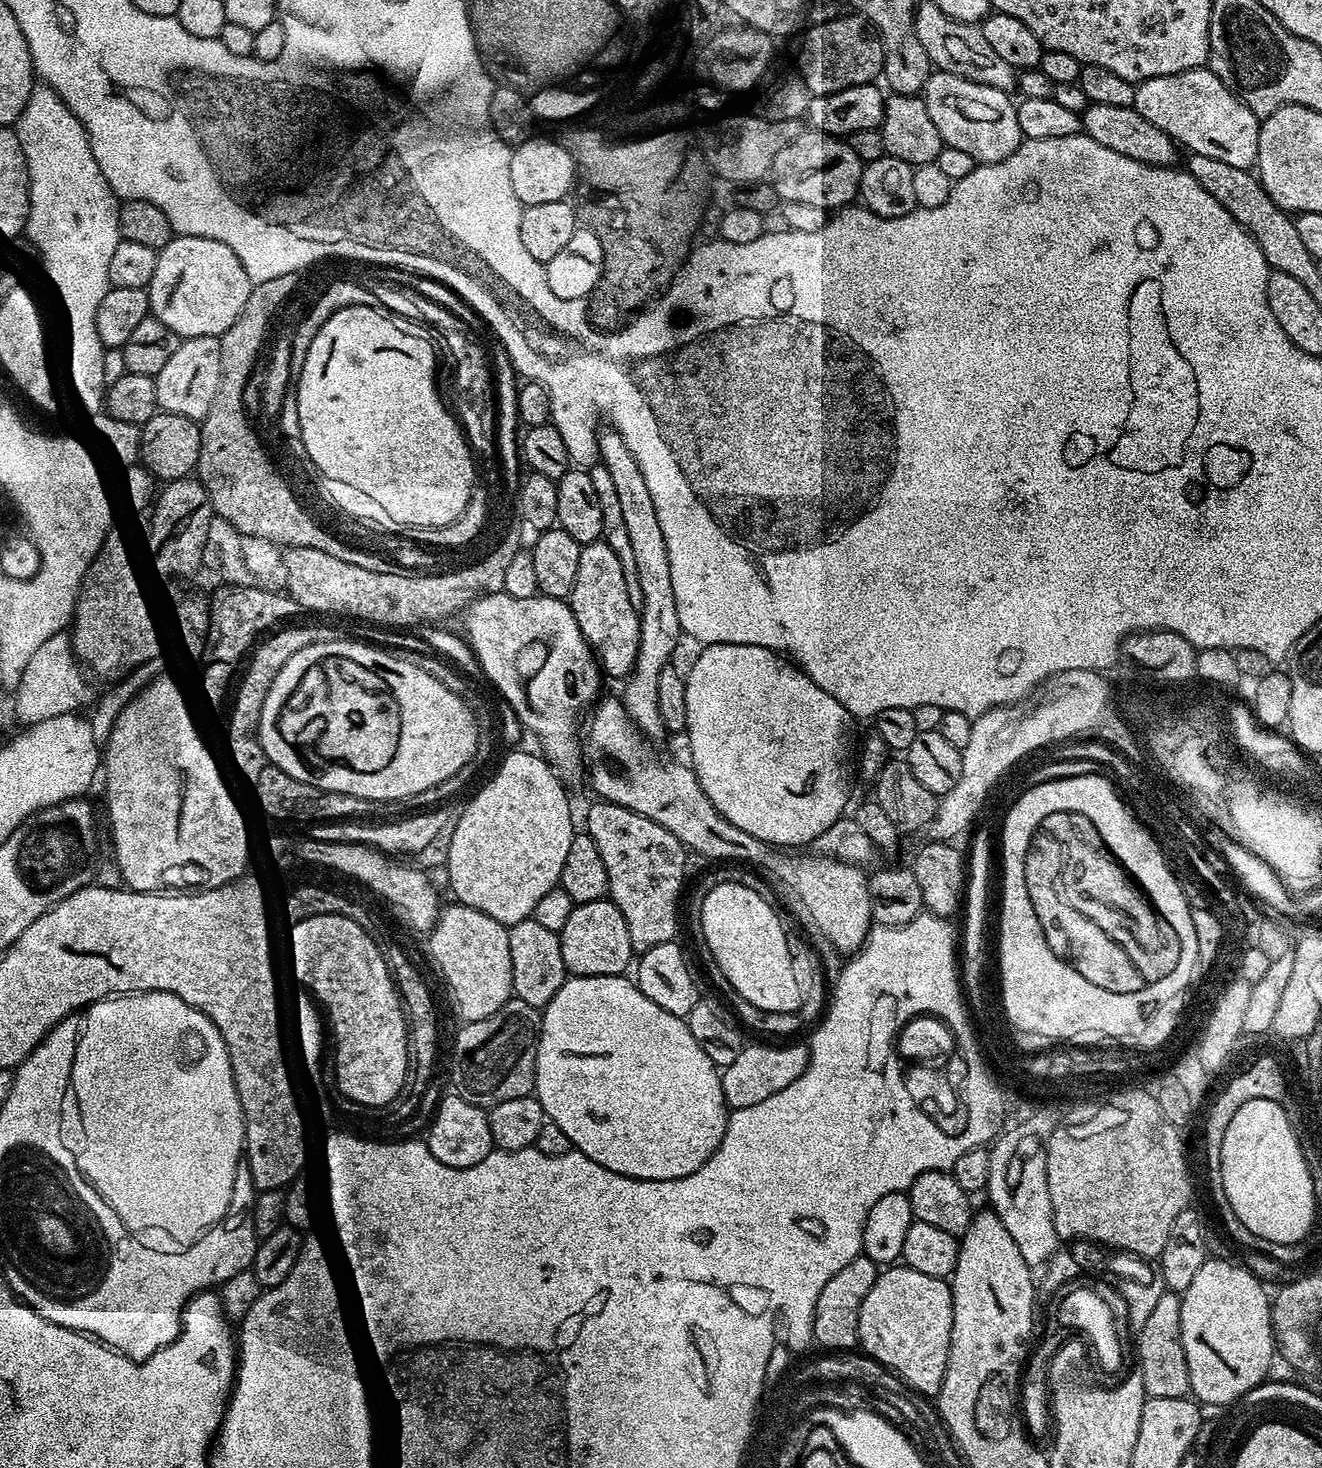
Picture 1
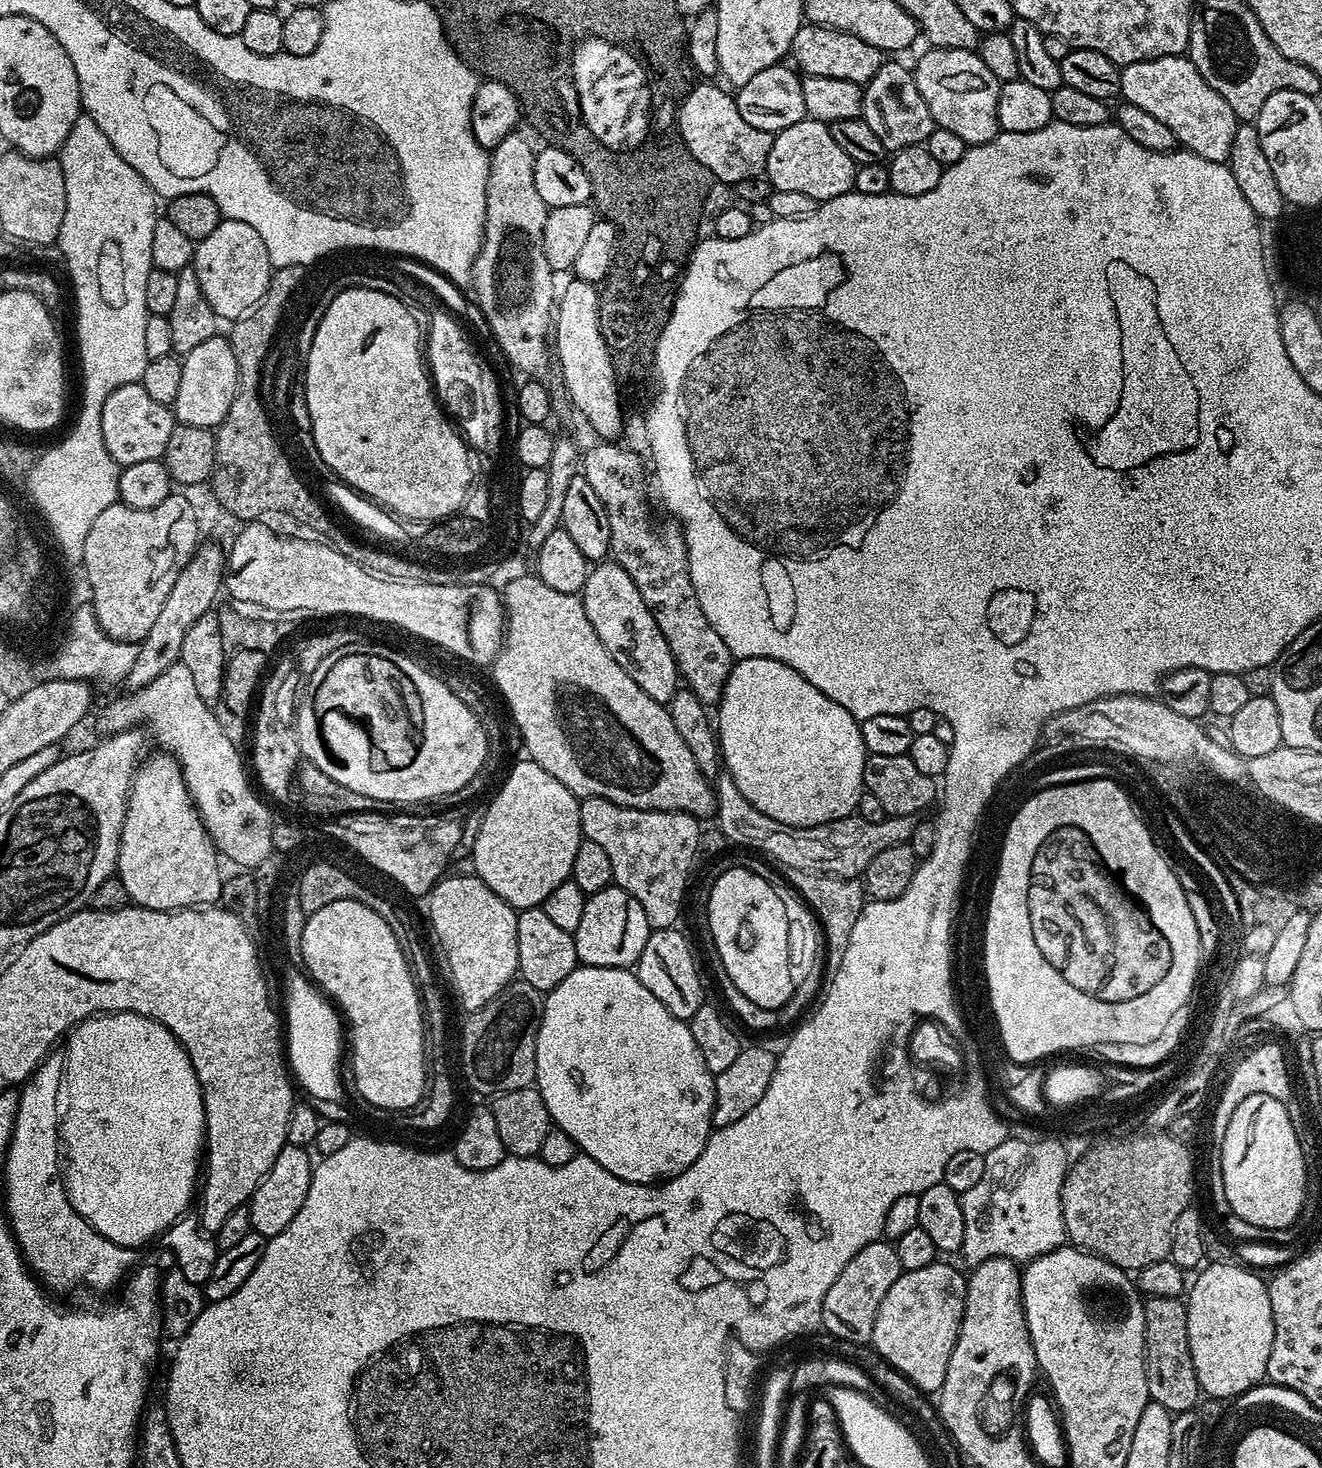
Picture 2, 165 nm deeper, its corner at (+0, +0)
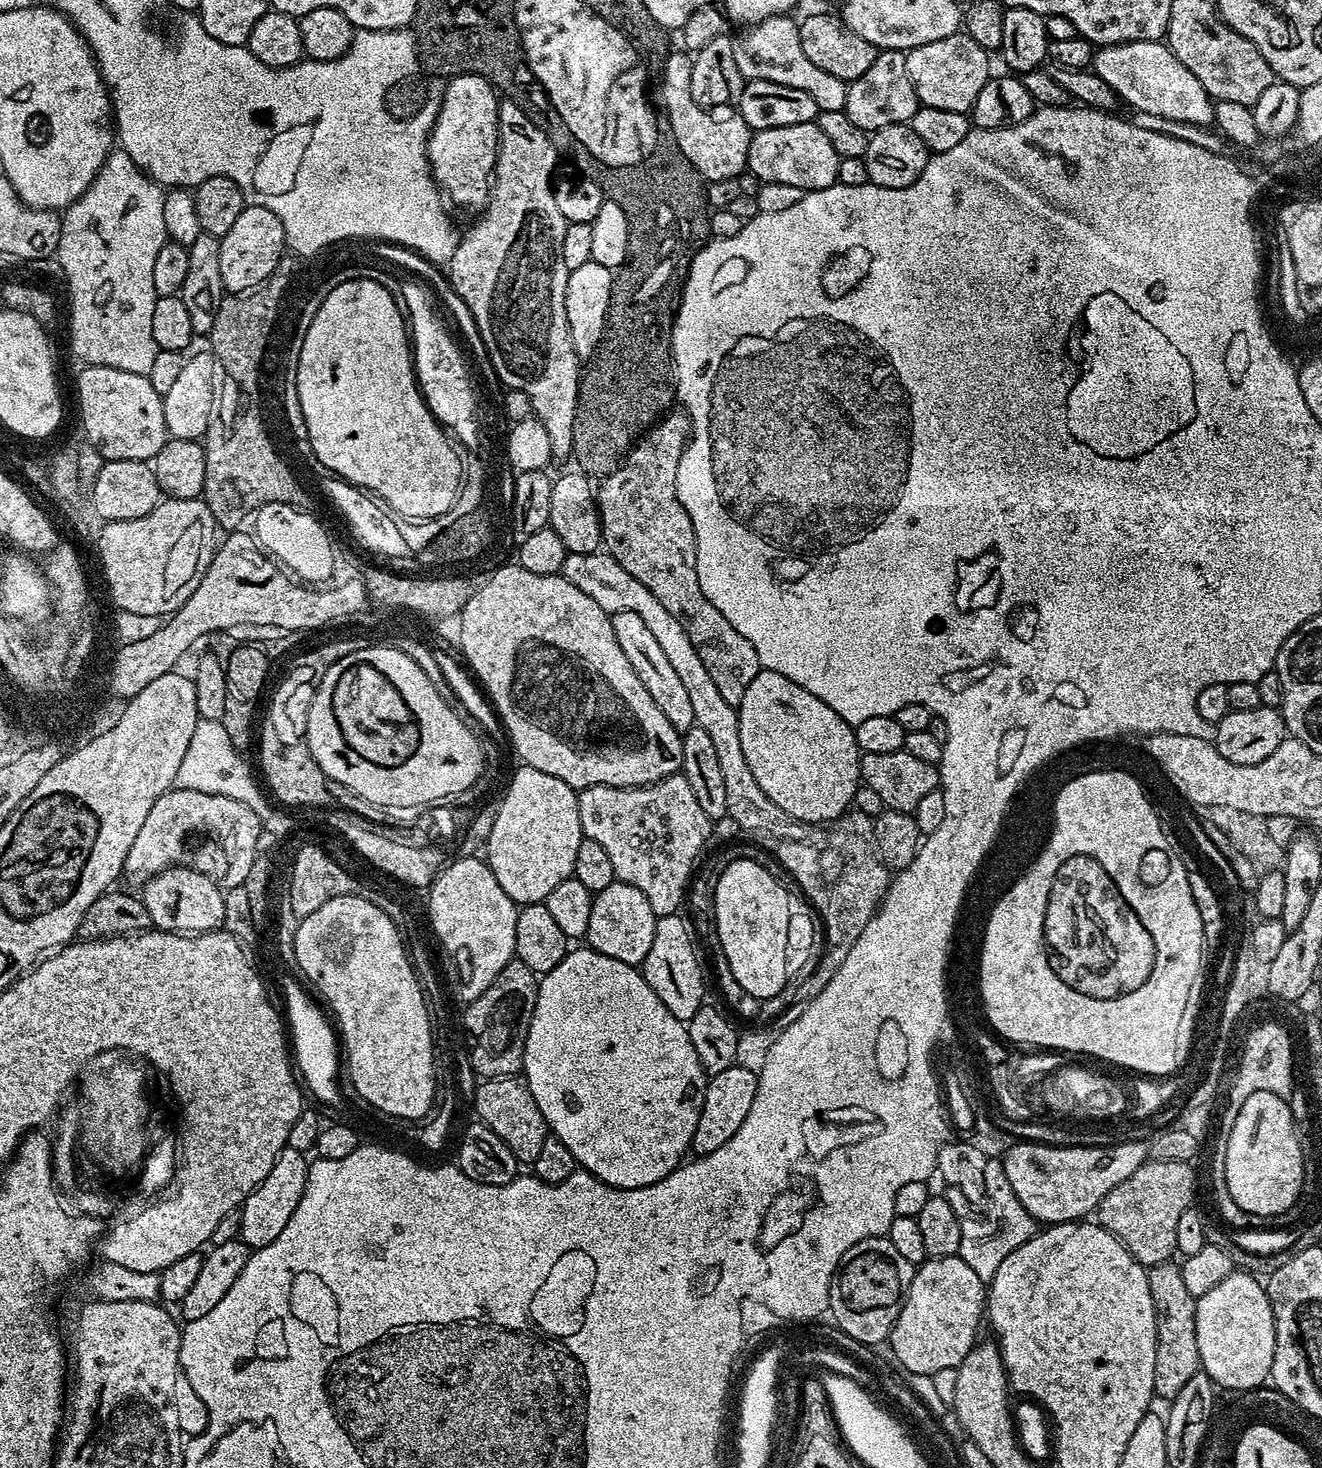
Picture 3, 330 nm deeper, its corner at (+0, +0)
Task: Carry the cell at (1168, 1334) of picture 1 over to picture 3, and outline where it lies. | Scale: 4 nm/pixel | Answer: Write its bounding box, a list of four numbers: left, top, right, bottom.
[1147,1263,1201,1402]

